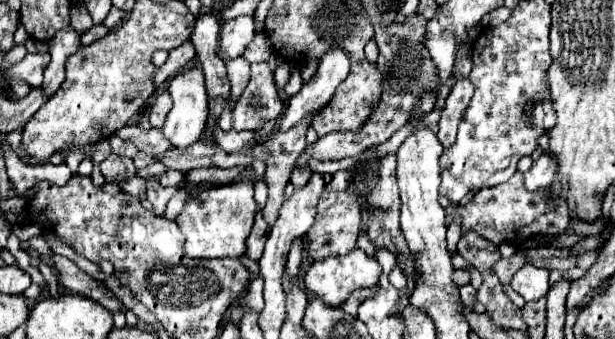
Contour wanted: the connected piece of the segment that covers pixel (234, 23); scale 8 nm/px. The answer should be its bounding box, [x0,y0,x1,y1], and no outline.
[220,17,254,59]

